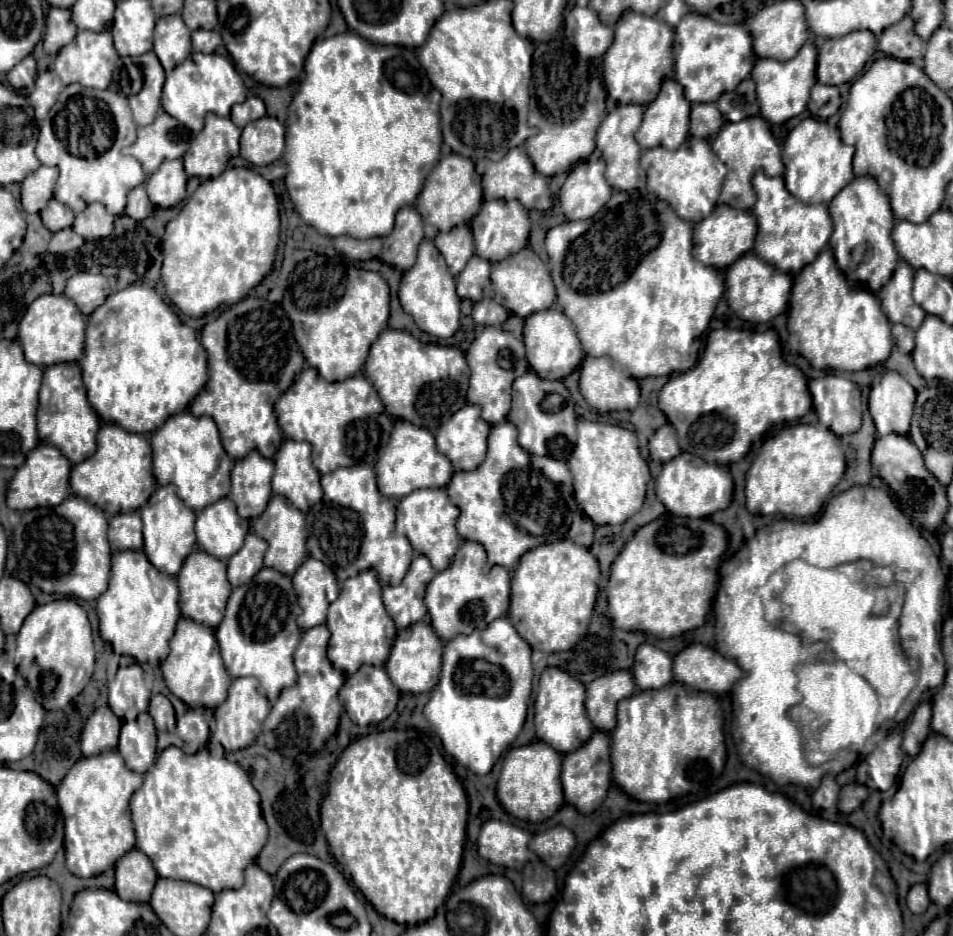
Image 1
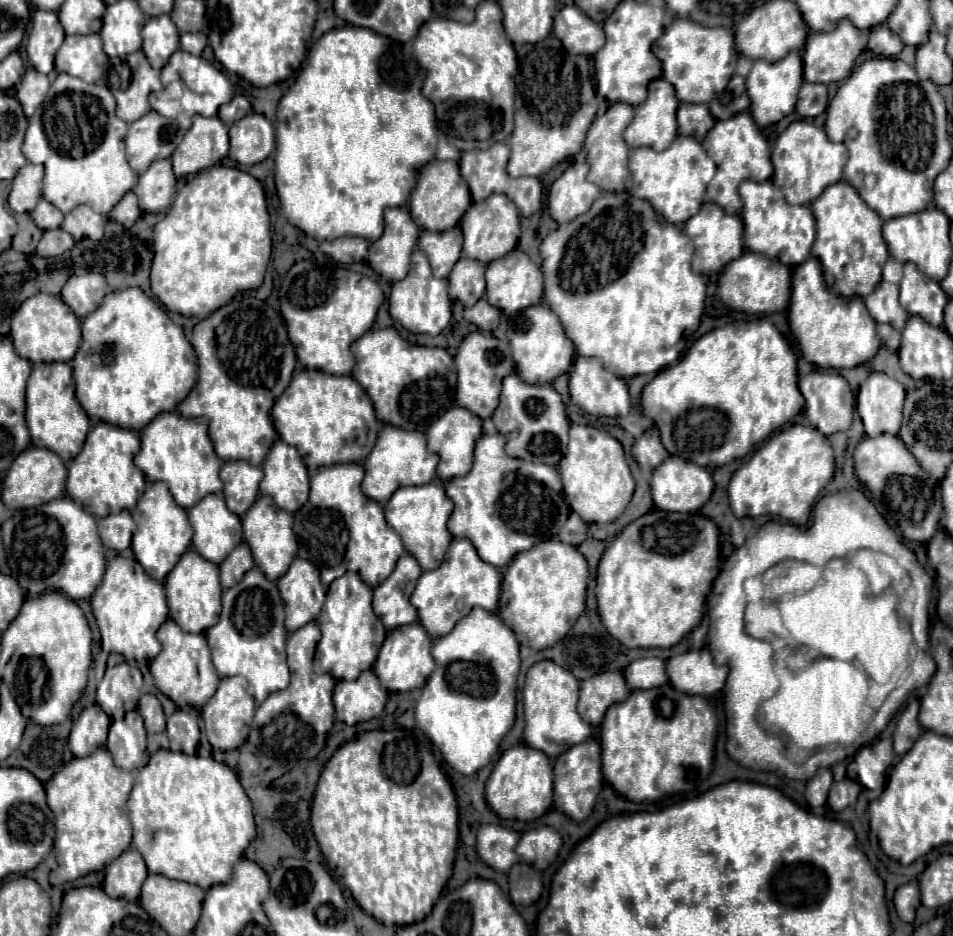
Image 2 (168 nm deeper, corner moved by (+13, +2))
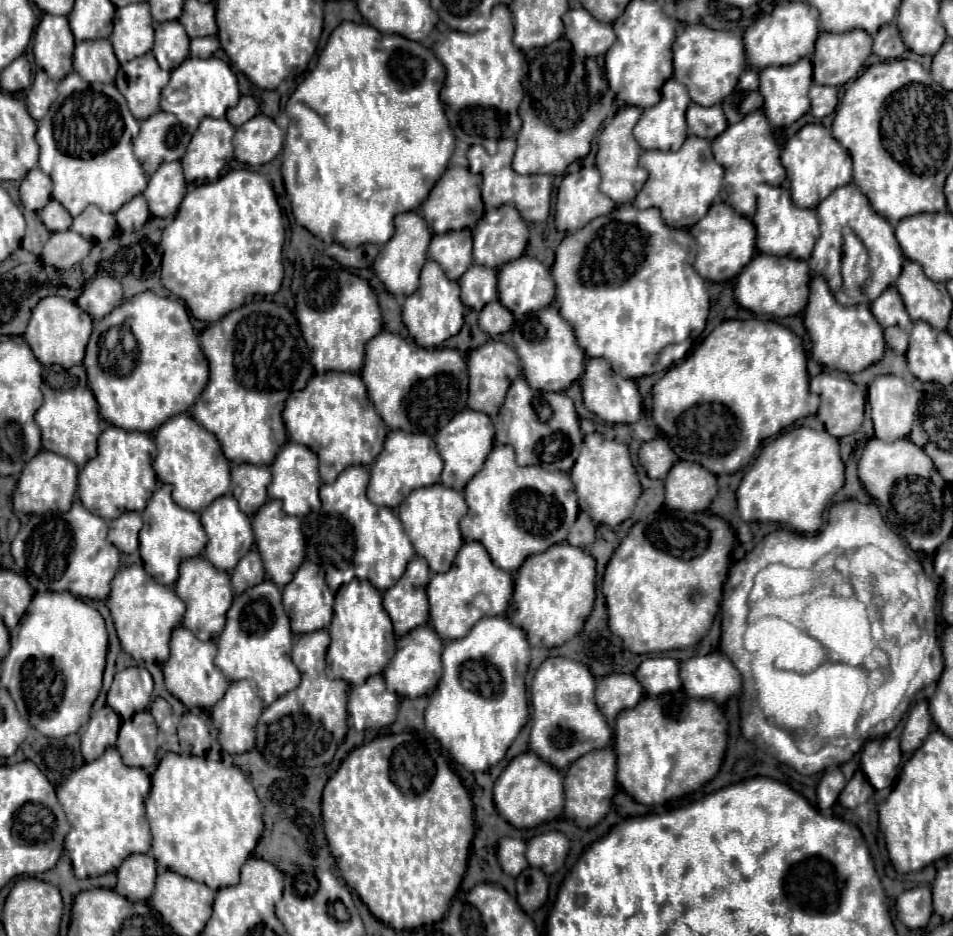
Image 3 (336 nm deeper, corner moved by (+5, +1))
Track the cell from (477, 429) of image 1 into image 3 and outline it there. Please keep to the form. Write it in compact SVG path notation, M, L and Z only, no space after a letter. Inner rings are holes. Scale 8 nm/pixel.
M463 410L439 430L435 442L437 442L439 454L445 462L445 468L441 474L441 484L449 486L457 492L463 492L469 478L473 478L473 474L477 474L477 470L481 470L489 450L493 448L493 422L487 414L481 414L475 410Z

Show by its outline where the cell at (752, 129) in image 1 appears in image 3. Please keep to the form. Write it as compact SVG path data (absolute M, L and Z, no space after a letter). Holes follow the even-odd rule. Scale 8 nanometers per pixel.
M761 110L747 114L741 122L731 124L721 136L713 140L713 156L725 168L725 202L739 214L751 218L755 214L755 188L759 184L783 186L785 168L781 166L781 150L771 134L771 126Z

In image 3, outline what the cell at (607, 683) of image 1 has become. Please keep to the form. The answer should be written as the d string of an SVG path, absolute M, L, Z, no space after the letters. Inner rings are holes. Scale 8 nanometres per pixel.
M609 674L597 682L595 692L597 706L605 714L609 726L613 726L621 710L637 706L643 696L645 692L633 674Z

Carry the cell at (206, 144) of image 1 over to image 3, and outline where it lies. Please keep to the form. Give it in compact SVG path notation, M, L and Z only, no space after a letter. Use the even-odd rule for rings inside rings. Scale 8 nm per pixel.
M203 118L201 126L191 138L189 150L185 152L185 158L181 158L183 170L185 170L185 180L187 182L205 182L205 180L217 180L223 166L233 158L233 126L225 118Z

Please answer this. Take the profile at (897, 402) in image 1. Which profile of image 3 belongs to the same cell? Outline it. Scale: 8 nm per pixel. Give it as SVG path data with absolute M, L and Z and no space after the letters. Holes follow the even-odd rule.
M877 376L867 392L875 436L885 442L905 438L913 426L919 392L897 376Z

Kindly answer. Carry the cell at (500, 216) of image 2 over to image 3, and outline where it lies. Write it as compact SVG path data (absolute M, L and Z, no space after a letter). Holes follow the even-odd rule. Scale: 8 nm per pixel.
M501 206L497 210L489 210L481 222L477 222L477 228L473 230L473 258L475 264L489 266L489 268L501 268L503 264L519 258L527 246L529 228L527 222L513 210L513 206Z

